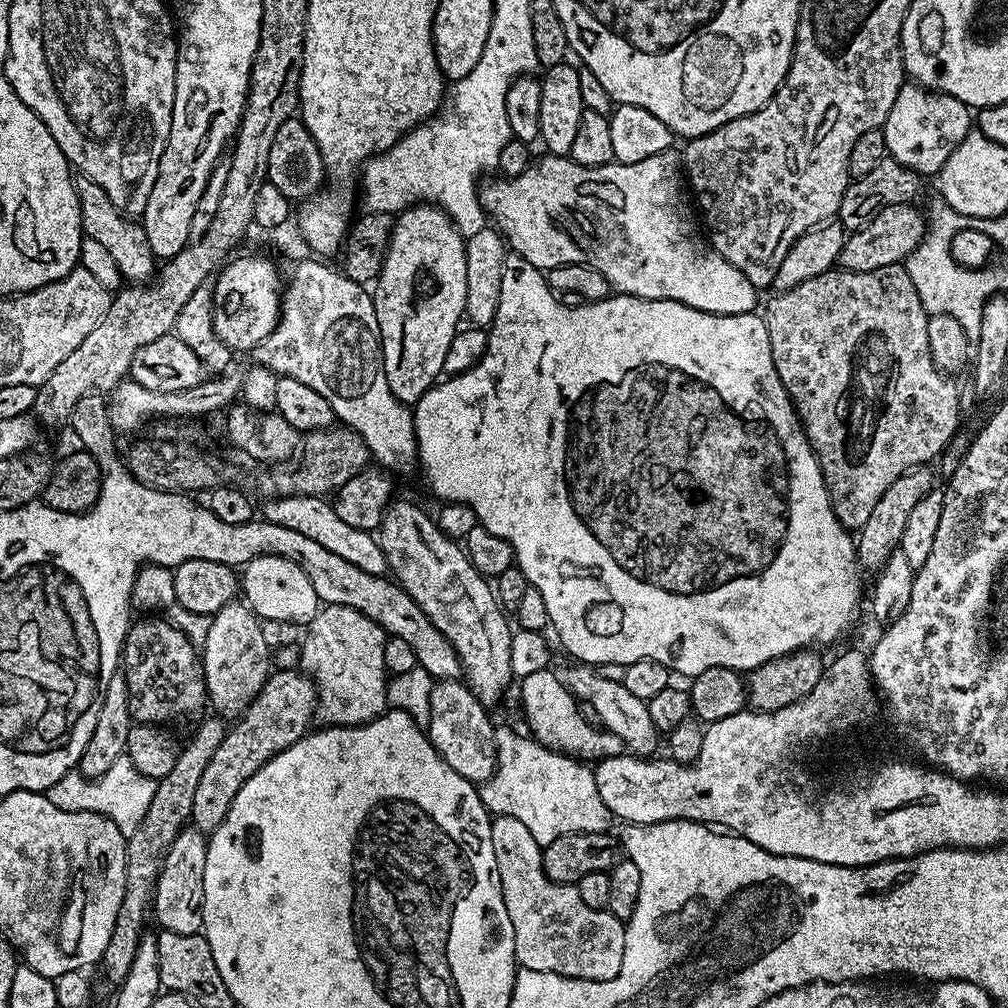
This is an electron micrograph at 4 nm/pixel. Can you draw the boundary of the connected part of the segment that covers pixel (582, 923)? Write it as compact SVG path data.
M497 816L491 821L488 830L488 840L494 842L494 858L496 859L496 881L502 886L502 902L504 903L504 912L510 914L510 926L512 927L512 954L515 963L520 968L526 970L538 970L539 972L553 972L559 976L569 976L575 980L613 980L618 974L618 970L622 970L622 954L624 953L624 930L625 921L619 920L614 914L610 914L606 910L594 910L590 906L586 906L586 902L582 902L582 897L578 894L575 884L559 884L554 882L546 874L544 869L544 853L542 845L534 842L534 834L530 834L530 830L526 830L523 822L518 822L518 818L510 818L509 816Z

